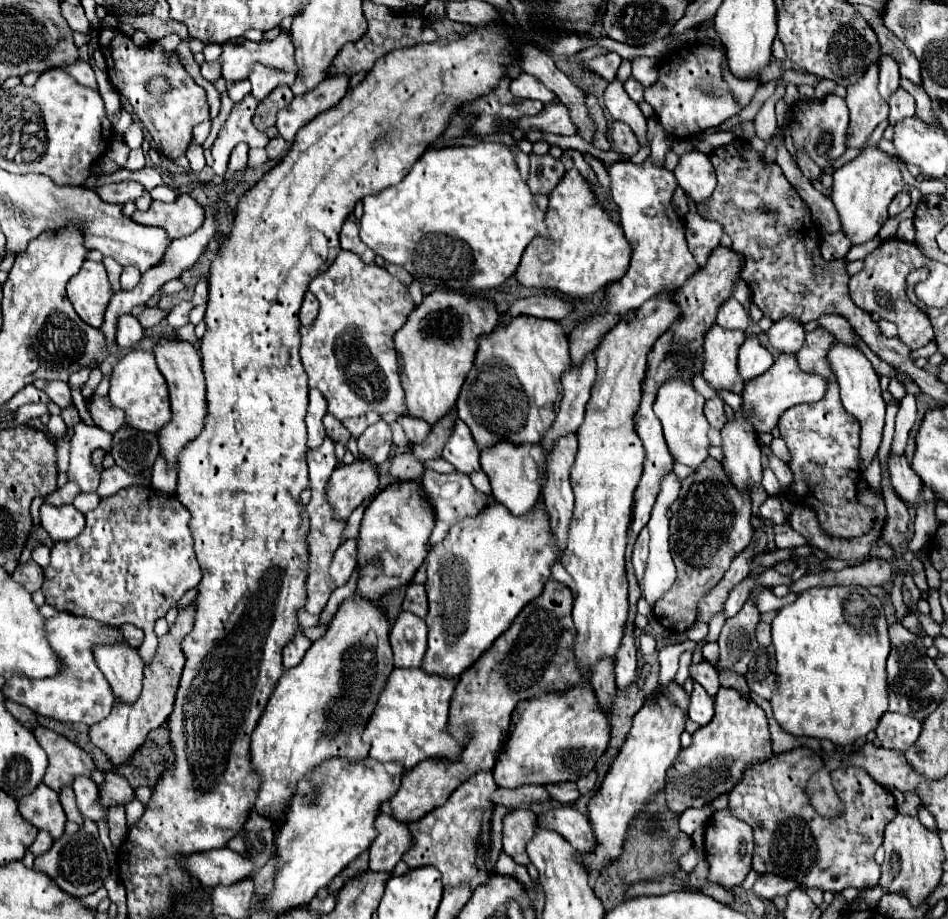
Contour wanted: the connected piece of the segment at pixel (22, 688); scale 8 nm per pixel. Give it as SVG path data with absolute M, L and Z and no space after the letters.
M56 613L54 617L44 619L44 627L48 643L58 655L62 667L54 677L46 679L26 679L24 675L14 675L10 681L6 681L2 693L8 699L30 707L32 711L54 717L58 721L80 721L86 725L102 721L114 705L114 695L94 661L94 647L102 643L124 643L122 633L116 627L102 625L94 619L76 617L70 613Z

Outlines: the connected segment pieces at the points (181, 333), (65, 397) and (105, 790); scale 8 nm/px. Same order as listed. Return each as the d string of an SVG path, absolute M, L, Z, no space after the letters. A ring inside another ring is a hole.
M188 323L188 325L184 325L184 327L180 327L178 331L176 331L176 339L182 339L182 341L190 341L196 349L200 347L200 341L196 339L196 335L194 335L194 325L192 323Z
M50 381L44 391L48 393L48 397L50 397L60 409L66 409L66 407L72 405L72 397L70 397L70 387L68 387L68 383Z
M114 771L104 773L104 783L100 785L100 803L106 809L110 809L112 805L126 805L128 801L132 801L132 797L134 791L124 777Z

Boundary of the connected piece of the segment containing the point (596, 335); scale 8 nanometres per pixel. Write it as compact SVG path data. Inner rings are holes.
M618 161L618 163L604 163L608 177L610 177L610 195L614 199L614 203L620 207L620 219L622 219L622 227L624 227L624 235L632 245L632 261L630 267L626 271L626 275L620 281L612 281L606 287L606 307L604 313L594 317L590 315L588 319L584 319L582 323L578 323L574 327L574 331L570 333L570 355L574 361L574 367L582 361L582 357L590 351L596 349L596 345L600 343L600 339L604 337L604 333L608 333L628 311L638 309L644 301L648 301L650 297L662 293L664 289L680 289L684 285L684 281L698 269L688 245L686 245L686 237L684 237L684 225L678 219L674 207L672 207L672 195L674 189L678 187L674 173L666 171L662 167L652 165L650 161L644 163L632 163L632 161Z

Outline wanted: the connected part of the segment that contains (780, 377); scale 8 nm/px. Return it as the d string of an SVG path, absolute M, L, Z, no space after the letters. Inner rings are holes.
M780 355L766 373L746 381L742 399L744 399L744 403L754 407L752 423L758 433L764 433L764 431L772 431L778 425L778 419L786 409L800 405L800 403L820 401L826 393L826 387L828 387L828 383L824 377L814 375L814 373L806 373L800 369L796 355Z

